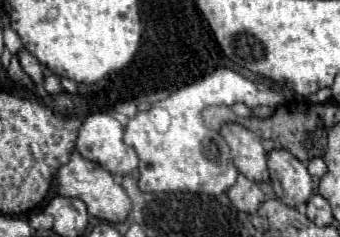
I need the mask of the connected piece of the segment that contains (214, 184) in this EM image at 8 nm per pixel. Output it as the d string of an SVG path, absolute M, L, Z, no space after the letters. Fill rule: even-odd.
M221 67L201 81L185 85L185 89L179 89L151 109L139 111L131 119L125 116L115 118L125 127L123 143L131 145L139 155L139 189L157 193L183 191L221 195L233 187L239 171L231 161L229 145L217 131L207 129L201 117L201 111L209 105L233 103L245 103L247 107L277 107L283 103L283 95L275 91L259 91L251 79L239 75L233 69Z

